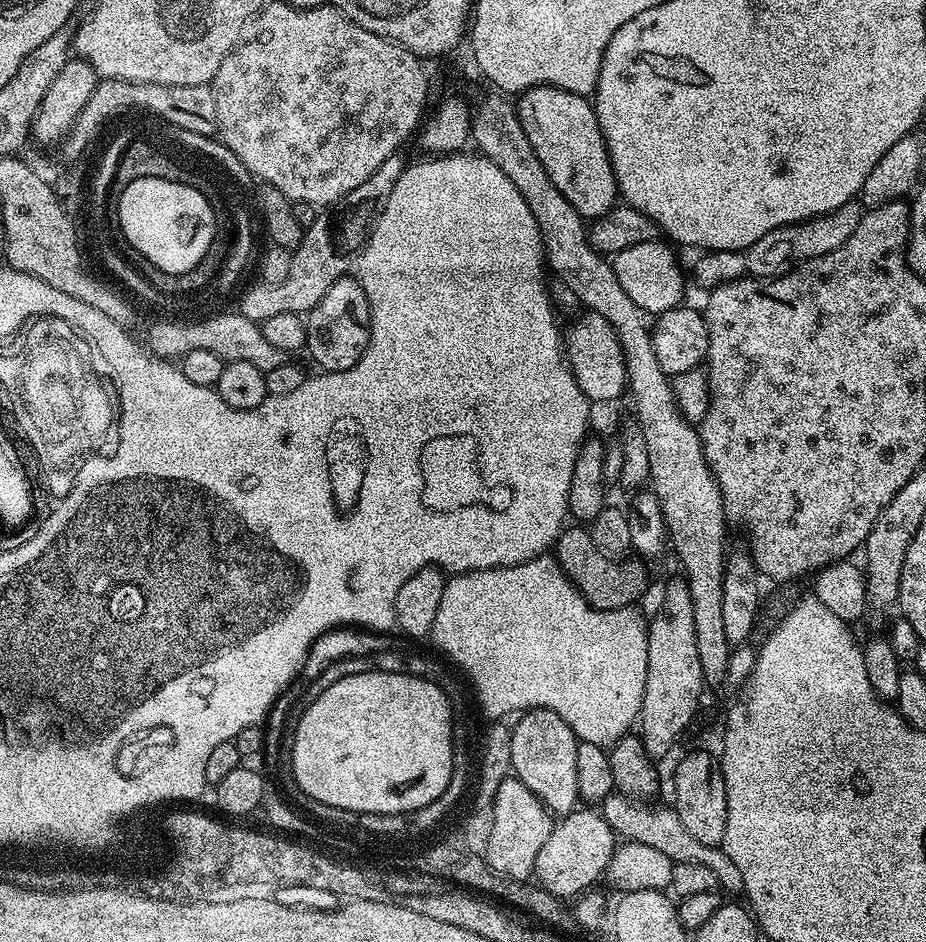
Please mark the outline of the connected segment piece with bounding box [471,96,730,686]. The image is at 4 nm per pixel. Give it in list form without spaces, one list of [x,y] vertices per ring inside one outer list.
[[[497,97],[482,101],[477,108],[475,105],[471,115],[471,139],[474,144],[476,142],[477,151],[494,162],[498,170],[510,178],[510,182],[514,182],[526,206],[530,206],[530,214],[536,216],[551,275],[553,272],[558,279],[564,280],[565,286],[585,304],[583,307],[587,311],[602,314],[624,347],[624,362],[628,365],[627,391],[630,396],[632,392],[632,400],[636,403],[634,420],[646,442],[650,458],[650,488],[662,506],[670,548],[676,551],[684,567],[682,576],[694,602],[698,658],[702,662],[705,681],[709,685],[723,685],[730,653],[726,630],[722,630],[722,586],[726,563],[724,539],[728,536],[730,524],[724,514],[720,488],[704,457],[699,431],[680,413],[672,381],[662,366],[658,366],[652,345],[649,313],[630,302],[611,263],[593,248],[585,217],[580,216],[578,210],[566,202],[562,190],[550,182],[550,174],[546,174],[546,166],[542,166],[534,152],[517,118],[515,107],[510,102],[508,104],[505,97]]]

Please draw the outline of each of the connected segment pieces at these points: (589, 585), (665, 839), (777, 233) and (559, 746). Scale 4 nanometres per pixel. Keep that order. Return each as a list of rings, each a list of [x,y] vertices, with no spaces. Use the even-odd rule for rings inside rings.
[[[565,527],[556,537],[554,555],[565,574],[571,579],[572,585],[584,594],[589,604],[602,610],[629,607],[644,592],[648,584],[648,572],[645,565],[617,563],[613,557],[608,556],[600,549],[600,545],[591,538],[576,540],[576,532]],[[620,564],[620,565],[616,565]]]
[[[613,794],[604,797],[598,811],[617,837],[623,838],[625,841],[633,840],[639,844],[654,846],[654,850],[662,850],[662,854],[666,854],[666,858],[670,858],[673,862],[699,862],[700,865],[714,870],[717,885],[725,893],[727,893],[726,891],[743,893],[742,874],[739,872],[738,866],[734,866],[734,862],[730,862],[723,847],[706,846],[706,842],[698,842],[698,838],[692,837],[686,830],[686,826],[682,826],[682,818],[678,818],[675,807],[656,808],[651,812],[647,808],[648,806],[644,802],[633,802],[623,794]]]
[[[852,201],[824,216],[813,217],[808,221],[774,229],[745,251],[747,275],[753,279],[771,279],[781,275],[789,264],[820,257],[822,254],[829,253],[830,250],[837,249],[854,234],[861,215],[861,205],[857,201]]]
[[[530,708],[519,717],[515,725],[511,725],[512,741],[510,742],[511,771],[515,779],[521,780],[533,794],[548,807],[548,811],[563,818],[577,807],[580,800],[578,790],[578,762],[576,761],[576,736],[570,730],[568,723],[554,710],[549,708]]]

